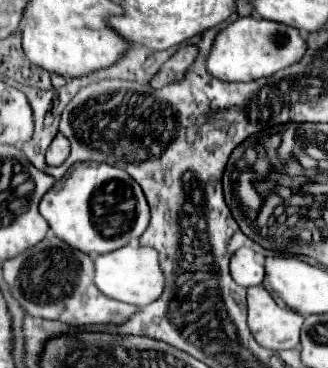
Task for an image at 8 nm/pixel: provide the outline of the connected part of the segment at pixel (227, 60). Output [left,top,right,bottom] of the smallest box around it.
[206,17,308,81]

